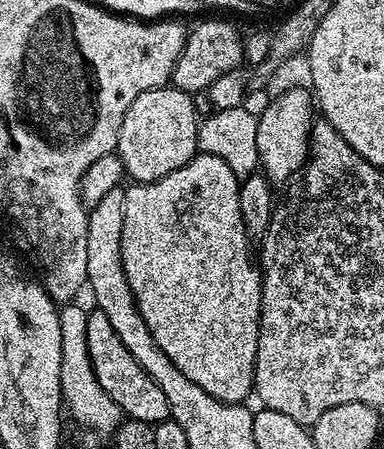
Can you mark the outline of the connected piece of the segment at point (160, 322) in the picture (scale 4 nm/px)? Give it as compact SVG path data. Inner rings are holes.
M198 152L179 171L171 171L171 175L163 175L163 179L154 181L139 181L130 184L125 189L127 199L127 215L123 223L123 239L121 240L121 258L123 259L123 271L127 273L127 283L131 283L131 295L135 297L135 303L139 307L139 315L143 315L143 323L147 323L147 331L155 335L155 343L163 347L163 355L191 379L191 383L199 383L207 395L211 395L220 401L232 401L241 403L245 396L254 392L253 372L257 362L257 344L259 343L259 327L261 326L261 275L262 270L255 260L255 253L249 250L251 238L245 230L243 223L243 211L239 211L239 187L241 181L235 171L231 169L218 156Z

